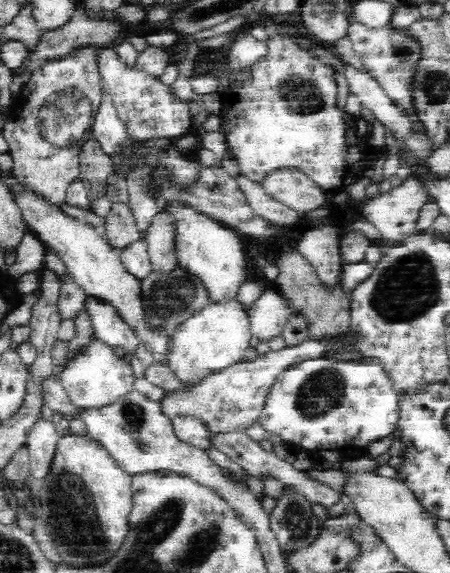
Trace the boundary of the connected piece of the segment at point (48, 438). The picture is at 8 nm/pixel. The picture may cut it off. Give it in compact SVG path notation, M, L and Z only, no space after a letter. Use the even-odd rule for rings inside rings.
M41 419L29 430L28 465L31 476L37 482L43 482L51 474L59 440L52 421Z

